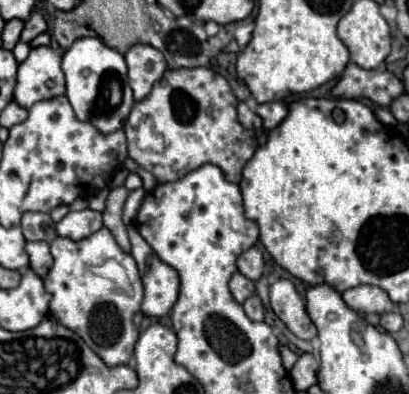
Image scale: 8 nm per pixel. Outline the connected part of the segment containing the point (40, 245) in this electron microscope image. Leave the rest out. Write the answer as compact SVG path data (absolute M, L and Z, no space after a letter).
M26 242L26 252L30 256L30 268L44 278L52 268L52 254L48 242Z

